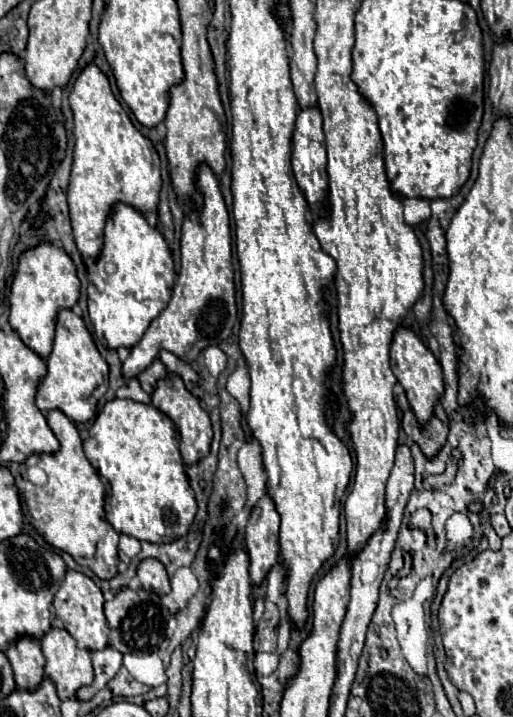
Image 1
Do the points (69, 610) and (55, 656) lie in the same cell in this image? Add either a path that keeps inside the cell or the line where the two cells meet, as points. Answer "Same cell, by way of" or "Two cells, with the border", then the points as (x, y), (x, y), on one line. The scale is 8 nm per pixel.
Two cells, with the border (59, 625), (72, 635), (80, 649), (87, 649), (91, 652)

